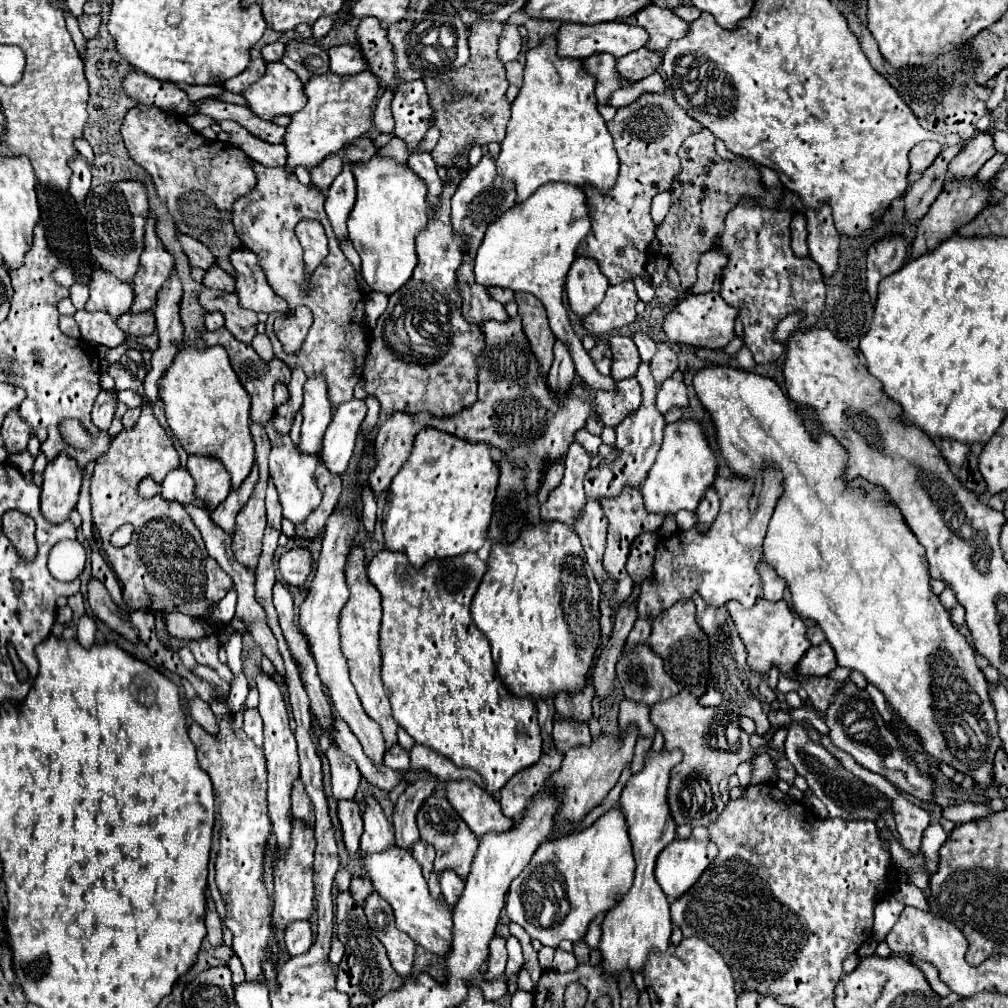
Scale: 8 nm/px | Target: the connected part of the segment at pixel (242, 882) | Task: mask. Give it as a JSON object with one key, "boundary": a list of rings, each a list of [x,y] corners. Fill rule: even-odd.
{"boundary":[[[233,714],[217,718],[219,724],[219,734],[213,736],[205,732],[199,724],[189,726],[189,736],[197,748],[197,758],[199,766],[211,776],[215,796],[217,796],[217,820],[221,822],[219,826],[219,852],[215,860],[217,868],[217,886],[223,894],[223,900],[227,904],[227,928],[233,932],[233,950],[241,958],[241,964],[245,968],[247,980],[257,980],[265,982],[261,962],[267,956],[267,950],[271,950],[273,930],[271,930],[271,910],[273,910],[273,900],[267,894],[265,886],[265,846],[267,838],[271,834],[271,820],[267,816],[267,768],[265,768],[265,754],[261,748],[253,744],[251,738],[243,730],[233,730]]]}

